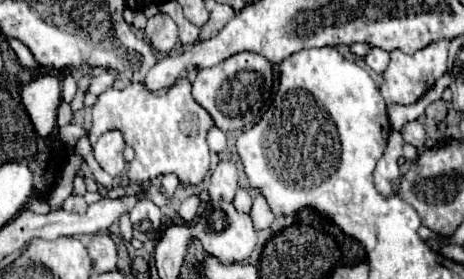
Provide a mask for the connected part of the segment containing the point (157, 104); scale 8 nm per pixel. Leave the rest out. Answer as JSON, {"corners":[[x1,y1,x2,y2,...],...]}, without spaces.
{"corners":[[179,79,161,95,147,91,141,83,129,83,123,91,109,87,97,97,89,139,93,145,105,129,123,131,125,141,135,149,135,159,129,165,129,181,143,183,165,173,175,173,183,183,197,185,209,171,209,147,205,133,211,125,211,115,191,97,191,83,187,79]]}

